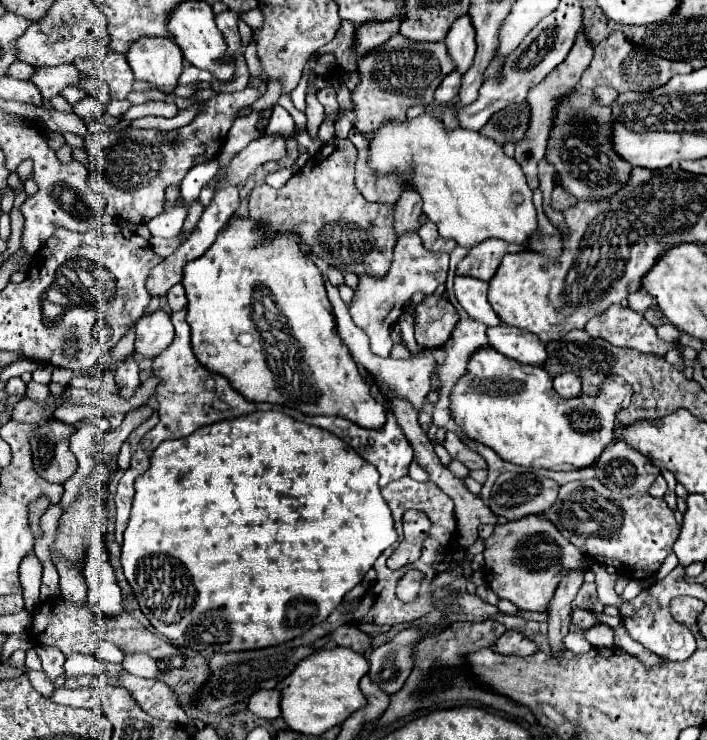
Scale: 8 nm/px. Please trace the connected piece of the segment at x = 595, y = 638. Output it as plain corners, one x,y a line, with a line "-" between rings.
596,624
584,630
584,638
590,642
592,648
612,648
614,646
614,630
606,624

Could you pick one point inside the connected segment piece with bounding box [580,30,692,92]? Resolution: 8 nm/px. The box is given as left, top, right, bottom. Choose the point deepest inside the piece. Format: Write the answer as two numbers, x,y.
618,63

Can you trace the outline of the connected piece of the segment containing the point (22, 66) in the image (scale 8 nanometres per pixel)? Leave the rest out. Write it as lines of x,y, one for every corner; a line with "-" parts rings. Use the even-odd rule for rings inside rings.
16,62
16,64
12,64
12,68
8,68
8,76
18,78
18,80
30,80
34,72
36,72
36,68
26,62

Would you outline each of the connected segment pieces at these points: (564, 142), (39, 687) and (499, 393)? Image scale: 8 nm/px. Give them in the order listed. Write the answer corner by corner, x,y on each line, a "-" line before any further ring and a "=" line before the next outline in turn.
580,90
558,106
552,128
552,150
548,150
546,156
554,164
562,188
576,198
608,196
628,182
632,166
612,152
610,122
610,108
600,106
590,94
582,94
=
26,672
26,674
30,676
30,682
32,682
32,686
34,686
36,692
40,692
44,696
50,696
54,684
44,674
38,674
38,672
=
494,326
488,328
488,340
492,348
484,348
476,352
468,362
468,372
462,376
462,380
452,390
452,416
462,426
462,430
482,442
484,446
492,448
502,460
508,460
518,466
534,466
534,468
546,468
546,470
580,470
594,466
594,462
600,458
606,446
610,446
616,440
616,412
630,406
632,398
632,386
626,384
624,378
614,376
606,378
600,386
598,396
574,396
574,398
560,398
552,388
552,376
540,368
548,360
546,344
532,332
514,328
514,326

